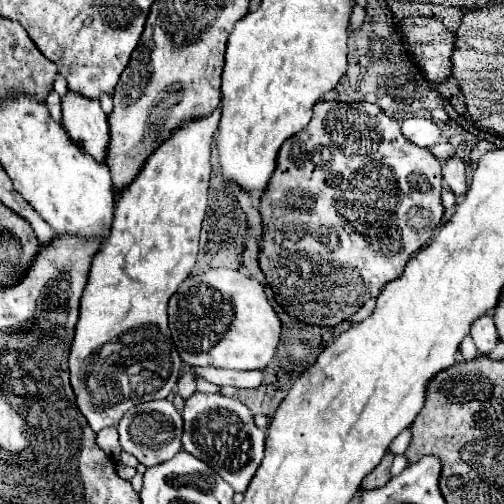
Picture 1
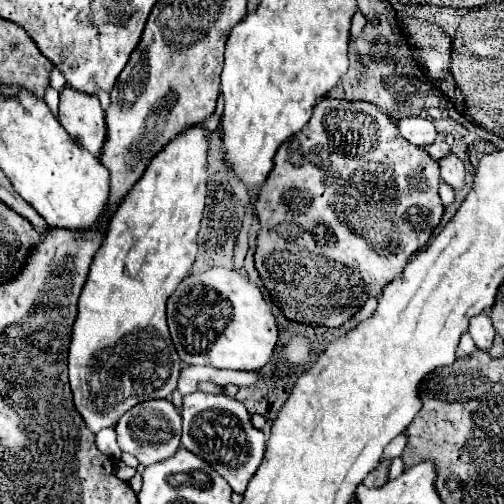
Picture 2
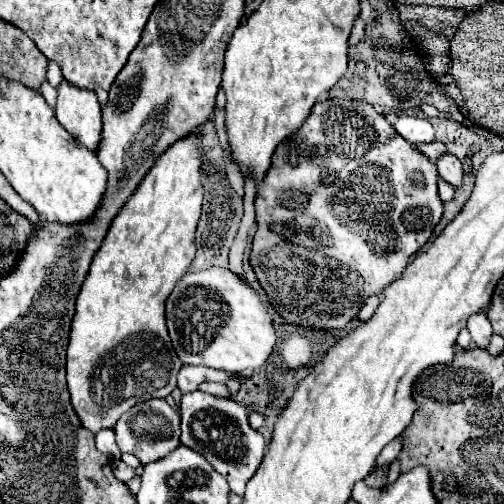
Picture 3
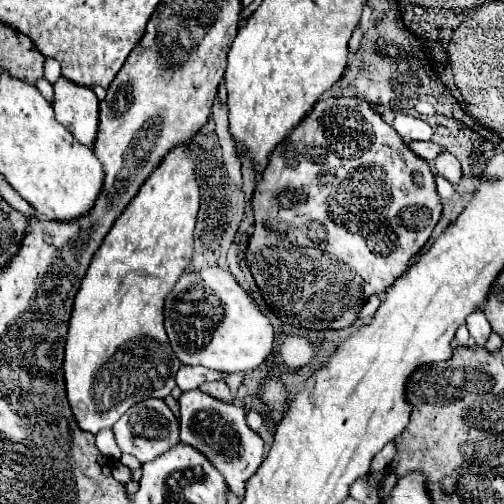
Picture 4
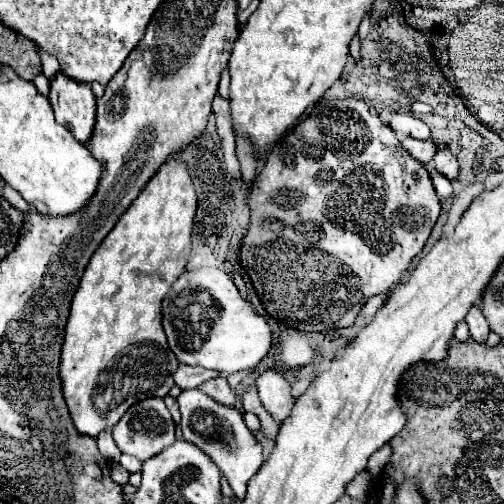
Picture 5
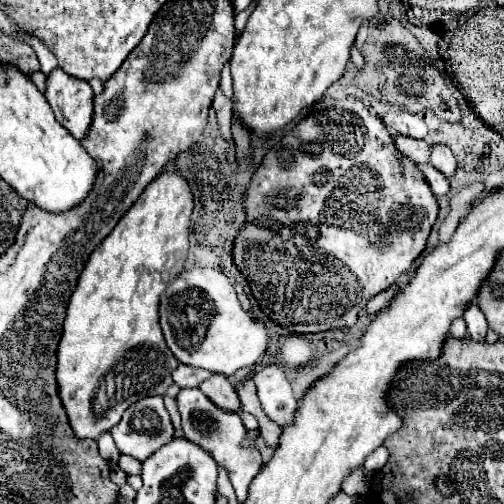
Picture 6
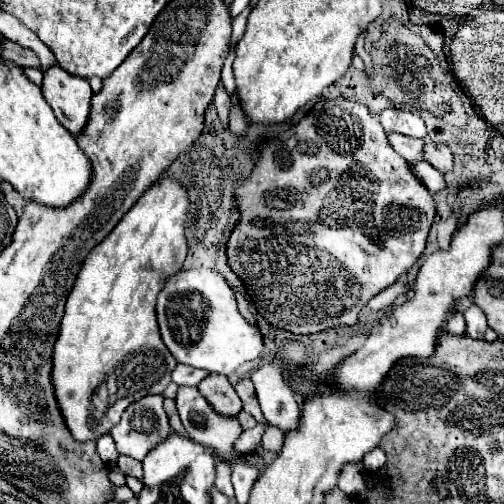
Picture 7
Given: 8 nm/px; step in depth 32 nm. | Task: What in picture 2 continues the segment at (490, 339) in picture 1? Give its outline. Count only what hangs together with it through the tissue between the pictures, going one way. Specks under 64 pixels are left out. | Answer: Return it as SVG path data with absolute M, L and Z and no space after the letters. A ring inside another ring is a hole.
M480 314L480 316L474 316L470 320L470 326L468 326L468 332L470 336L474 338L476 346L480 350L488 350L492 346L492 340L494 340L494 326L492 326L492 320L488 318L488 314Z

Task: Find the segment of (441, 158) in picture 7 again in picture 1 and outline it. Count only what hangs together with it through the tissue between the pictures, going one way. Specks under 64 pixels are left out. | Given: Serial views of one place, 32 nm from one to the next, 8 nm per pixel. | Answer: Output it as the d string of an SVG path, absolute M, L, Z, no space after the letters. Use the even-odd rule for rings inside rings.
M452 156L442 164L442 176L456 196L462 196L466 192L466 166L458 156Z

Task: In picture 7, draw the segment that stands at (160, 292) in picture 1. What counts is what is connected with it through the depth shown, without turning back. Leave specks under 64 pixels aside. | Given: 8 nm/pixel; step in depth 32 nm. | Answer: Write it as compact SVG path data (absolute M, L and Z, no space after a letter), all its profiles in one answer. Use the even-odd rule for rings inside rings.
M160 178L160 182L150 186L144 196L124 214L116 228L100 244L96 244L96 248L92 248L88 260L84 260L84 268L80 268L80 274L76 276L76 284L72 286L64 306L60 332L52 352L52 384L56 402L60 404L64 424L70 428L76 442L94 442L102 434L108 434L128 404L148 394L162 394L172 382L170 372L178 362L160 338L154 304L164 282L182 268L186 258L186 214L188 196L184 188L170 178Z

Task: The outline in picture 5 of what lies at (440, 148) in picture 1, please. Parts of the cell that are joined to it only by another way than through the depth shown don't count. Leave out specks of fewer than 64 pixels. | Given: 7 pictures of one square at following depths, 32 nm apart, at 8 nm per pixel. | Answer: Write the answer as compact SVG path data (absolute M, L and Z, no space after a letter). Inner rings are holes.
M400 138L402 148L412 154L412 158L420 160L422 164L430 164L432 156L436 152L436 144L428 142L428 140L414 140L414 138Z

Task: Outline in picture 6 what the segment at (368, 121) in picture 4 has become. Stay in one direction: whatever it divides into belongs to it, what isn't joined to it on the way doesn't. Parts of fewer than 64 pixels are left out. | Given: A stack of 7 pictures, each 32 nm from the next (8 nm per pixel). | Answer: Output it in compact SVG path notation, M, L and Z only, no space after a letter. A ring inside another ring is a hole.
M322 98L320 102L314 104L312 112L302 118L290 132L286 132L280 142L272 144L264 158L260 160L258 168L252 174L252 180L244 188L244 208L246 208L246 222L240 228L240 232L232 240L232 260L234 266L240 270L240 274L248 280L252 296L258 300L262 312L276 324L296 332L296 334L312 334L312 332L322 332L322 330L332 330L332 328L342 328L342 326L354 326L358 312L366 306L366 302L390 288L392 284L398 282L398 278L410 270L414 260L424 252L426 238L430 234L432 224L436 222L438 216L438 204L436 196L432 194L428 182L416 168L412 160L402 156L390 132L386 126L380 122L378 116L370 114L368 106L362 104L360 100L354 98L344 98L344 100L334 100L334 98Z

